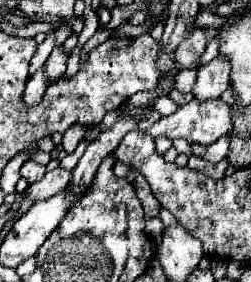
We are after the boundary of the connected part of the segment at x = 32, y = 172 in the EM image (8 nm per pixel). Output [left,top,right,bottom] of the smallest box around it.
[20,161,46,183]

